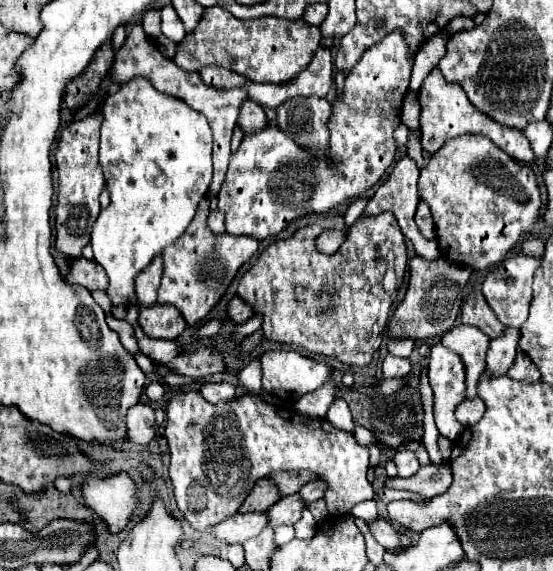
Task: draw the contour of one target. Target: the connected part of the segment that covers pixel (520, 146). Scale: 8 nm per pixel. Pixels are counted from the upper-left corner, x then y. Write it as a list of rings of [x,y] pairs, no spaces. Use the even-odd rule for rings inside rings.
[[[435,67],[423,79],[421,93],[419,93],[419,103],[421,103],[421,145],[423,145],[423,151],[429,153],[429,155],[433,155],[437,149],[441,149],[441,145],[447,139],[453,139],[453,137],[459,137],[459,135],[465,135],[465,133],[475,133],[475,135],[485,135],[485,137],[493,139],[493,143],[497,143],[497,147],[501,147],[515,161],[531,163],[535,159],[535,155],[533,155],[533,151],[529,147],[529,141],[523,135],[523,131],[505,127],[505,125],[489,119],[481,111],[477,111],[469,103],[469,99],[465,95],[465,91],[461,89],[461,85],[445,81],[441,71],[439,71],[439,67]]]

